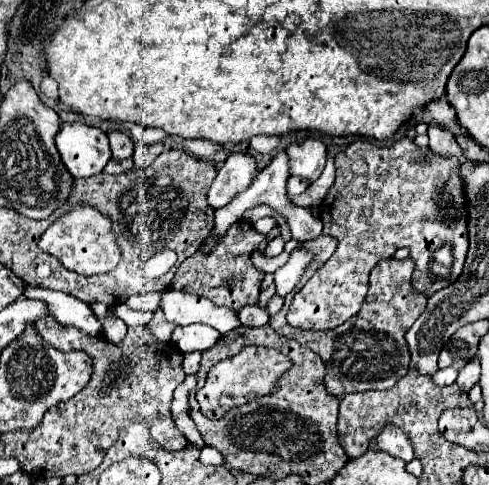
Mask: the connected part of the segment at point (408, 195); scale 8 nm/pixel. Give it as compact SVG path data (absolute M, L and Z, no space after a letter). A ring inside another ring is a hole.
M408 137L388 145L374 145L372 141L354 141L342 153L336 155L336 181L322 201L320 219L324 223L324 235L338 241L336 253L308 279L308 283L294 295L288 323L300 329L330 329L357 313L369 288L369 275L380 257L390 257L396 249L408 247L410 257L416 261L412 275L412 287L432 297L436 291L452 285L464 267L468 251L468 229L464 191L458 177L458 161L444 159L430 149L418 147Z

